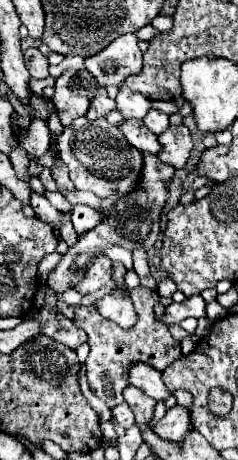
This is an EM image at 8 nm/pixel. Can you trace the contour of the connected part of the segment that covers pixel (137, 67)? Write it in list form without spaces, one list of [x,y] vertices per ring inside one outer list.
[[[134,34],[118,36],[96,56],[86,58],[86,70],[96,78],[100,86],[122,86],[128,76],[142,70],[142,50]]]

